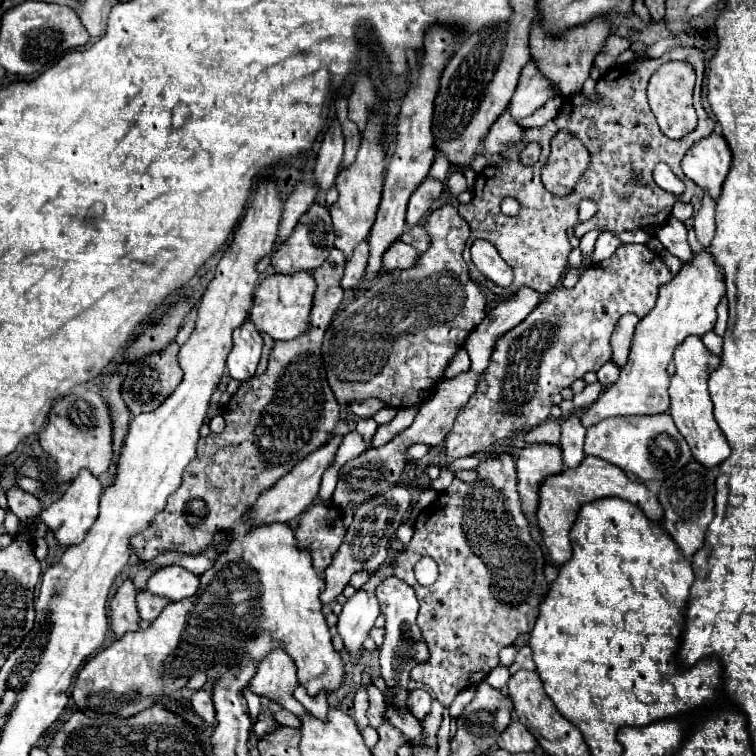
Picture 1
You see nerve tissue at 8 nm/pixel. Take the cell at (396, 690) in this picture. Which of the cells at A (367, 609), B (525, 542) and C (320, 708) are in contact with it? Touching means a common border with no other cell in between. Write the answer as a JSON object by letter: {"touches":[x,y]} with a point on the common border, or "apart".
{"A":{"touches":[377,601]},"B":{"touches":[416,622]},"C":"apart"}

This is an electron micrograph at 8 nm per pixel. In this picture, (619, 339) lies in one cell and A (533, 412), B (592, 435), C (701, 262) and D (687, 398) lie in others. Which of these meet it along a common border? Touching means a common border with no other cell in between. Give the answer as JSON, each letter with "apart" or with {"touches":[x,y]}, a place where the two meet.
{"A":{"touches":[614,327]},"B":"apart","C":{"touches":[630,342]},"D":"apart"}

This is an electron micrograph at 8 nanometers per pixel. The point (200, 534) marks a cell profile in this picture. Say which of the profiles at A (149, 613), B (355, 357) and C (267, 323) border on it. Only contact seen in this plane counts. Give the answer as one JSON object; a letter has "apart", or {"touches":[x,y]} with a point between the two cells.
{"A":"apart","B":{"touches":[322,357]},"C":{"touches":[310,311]}}

